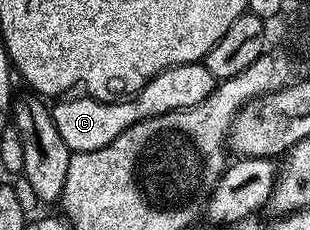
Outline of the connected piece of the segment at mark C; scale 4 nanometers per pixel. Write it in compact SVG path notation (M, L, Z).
M198 61L190 64L178 64L174 68L166 68L162 72L158 72L158 76L149 80L136 94L114 102L104 102L100 98L91 96L83 96L84 98L64 96L57 101L60 102L57 106L51 107L54 128L58 128L58 136L62 136L66 148L73 154L94 152L98 148L106 148L106 144L118 140L118 136L122 136L122 132L126 132L126 128L130 128L142 120L150 120L154 116L162 116L166 112L178 112L178 108L194 108L194 104L202 104L202 100L206 100L206 96L210 96L210 92L214 92L217 81L218 79L214 76L210 76L210 68L206 68L203 61Z

